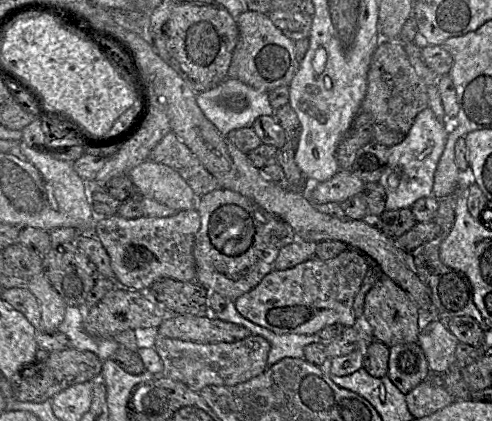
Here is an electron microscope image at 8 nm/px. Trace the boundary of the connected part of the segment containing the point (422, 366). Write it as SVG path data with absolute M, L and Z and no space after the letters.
M418 342L390 347L387 375L403 394L410 392L431 374L426 356Z

